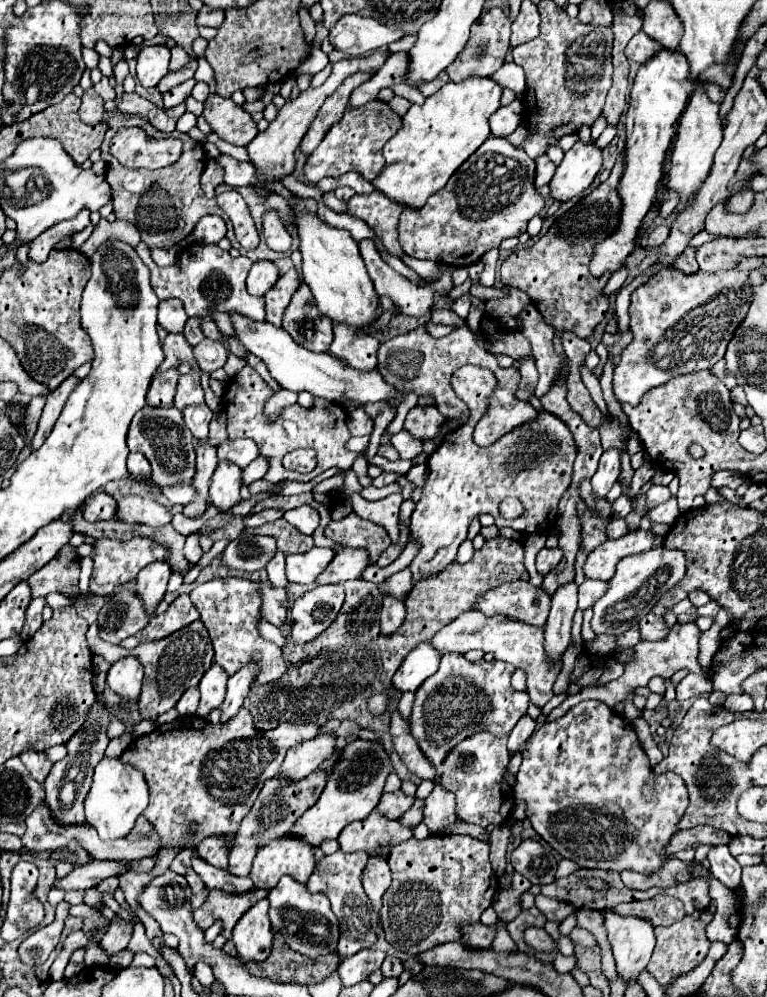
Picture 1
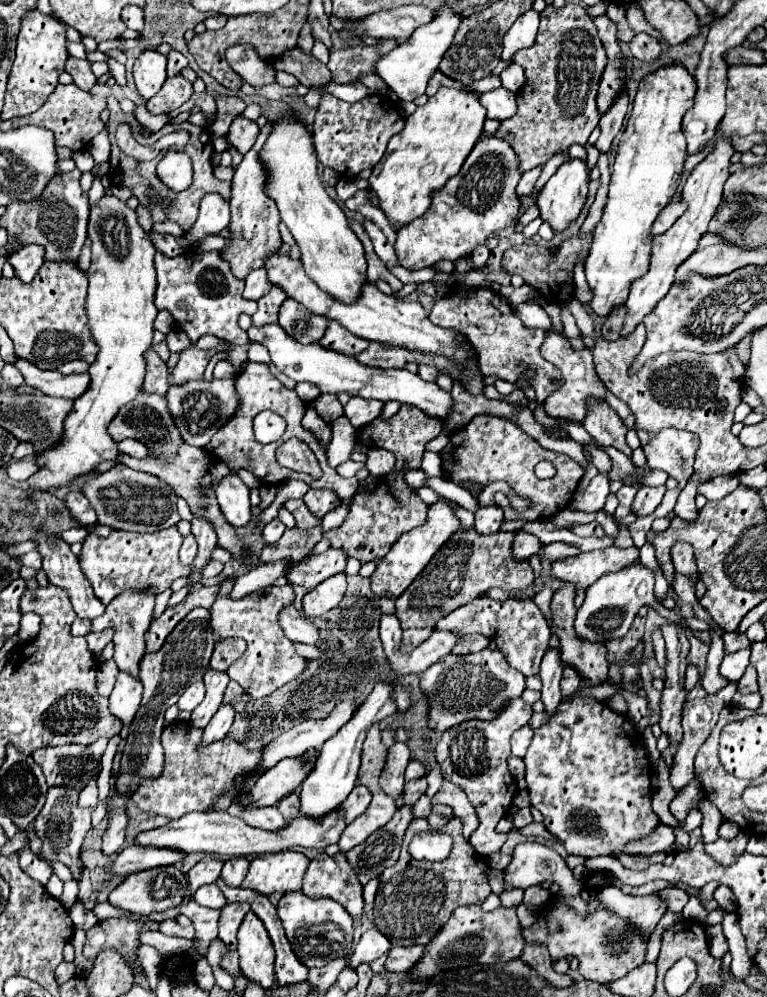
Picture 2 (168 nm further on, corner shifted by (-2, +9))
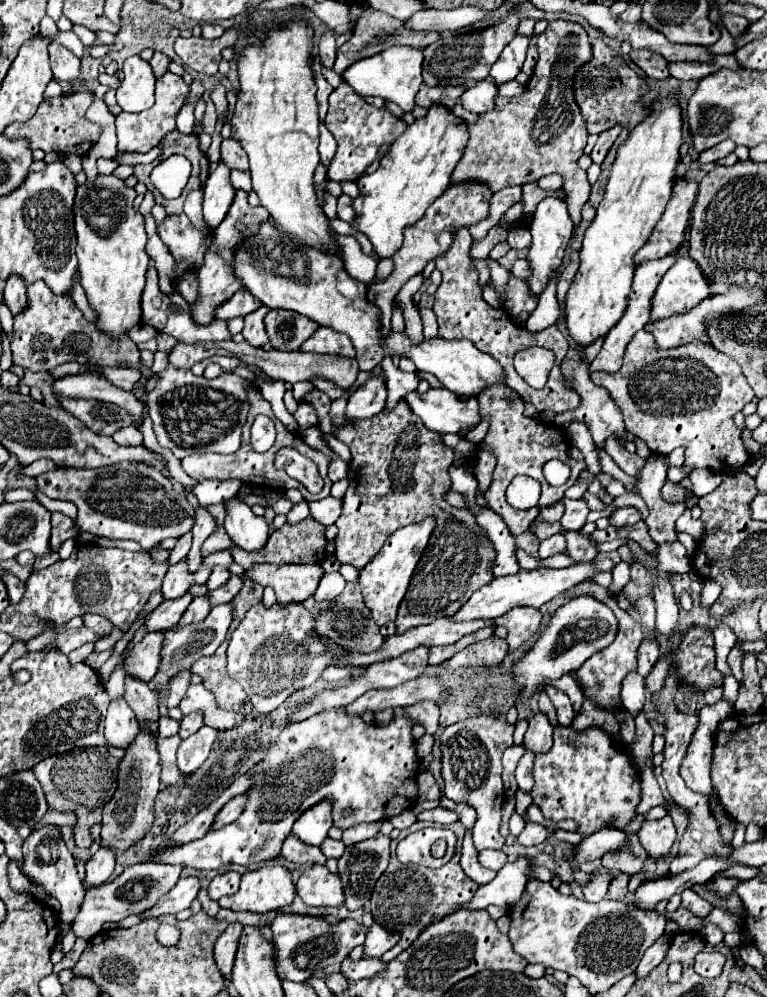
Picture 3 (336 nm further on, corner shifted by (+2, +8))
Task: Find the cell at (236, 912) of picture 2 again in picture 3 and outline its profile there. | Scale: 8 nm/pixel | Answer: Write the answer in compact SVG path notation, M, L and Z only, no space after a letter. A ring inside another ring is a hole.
M229 923L227 929L215 941L215 963L225 977L231 975L231 967L237 951L237 939L241 931L243 931L241 923Z

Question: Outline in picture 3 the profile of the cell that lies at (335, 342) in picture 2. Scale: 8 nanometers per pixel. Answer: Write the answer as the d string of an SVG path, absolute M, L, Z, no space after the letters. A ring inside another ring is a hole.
M319 327L299 349L311 351L311 353L339 353L345 357L355 357L355 349L349 337L333 329L323 329L323 327Z

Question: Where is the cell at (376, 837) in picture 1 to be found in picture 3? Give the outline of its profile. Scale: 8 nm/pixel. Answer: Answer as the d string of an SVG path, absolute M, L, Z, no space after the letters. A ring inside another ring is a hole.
M375 821L375 825L353 825L351 829L345 829L345 831L343 831L341 841L343 841L345 845L355 845L355 843L359 843L359 841L371 839L371 837L375 837L375 835L379 833L381 825L383 825L383 821L381 821L381 823Z

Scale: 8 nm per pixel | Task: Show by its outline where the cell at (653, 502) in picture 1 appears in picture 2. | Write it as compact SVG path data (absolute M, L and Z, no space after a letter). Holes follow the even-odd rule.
M643 486L643 488L639 488L639 492L631 504L631 514L635 514L635 516L651 514L661 504L663 494L665 494L665 486L659 486L659 488Z

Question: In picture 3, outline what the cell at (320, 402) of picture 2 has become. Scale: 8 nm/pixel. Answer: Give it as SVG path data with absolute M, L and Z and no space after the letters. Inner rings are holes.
M301 401L301 403L299 403L299 409L293 413L293 417L297 419L297 423L299 423L301 429L307 429L307 427L311 427L311 425L317 425L315 407L313 407L313 405L307 405L307 401Z

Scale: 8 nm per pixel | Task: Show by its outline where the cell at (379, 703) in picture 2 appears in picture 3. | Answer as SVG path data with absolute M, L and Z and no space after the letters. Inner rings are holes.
M319 801L311 809L303 811L303 815L295 821L293 833L307 845L321 845L323 837L327 837L329 827L333 825L331 817L331 801Z

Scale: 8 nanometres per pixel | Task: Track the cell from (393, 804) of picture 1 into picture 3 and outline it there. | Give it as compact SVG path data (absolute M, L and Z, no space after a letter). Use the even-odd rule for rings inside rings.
M421 771L417 775L417 785L419 785L419 789L417 789L415 803L423 803L427 799L439 799L439 791L441 789L439 789L435 777L429 771Z

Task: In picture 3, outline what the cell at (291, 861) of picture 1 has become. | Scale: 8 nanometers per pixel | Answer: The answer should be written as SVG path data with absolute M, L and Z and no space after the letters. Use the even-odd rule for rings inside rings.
M267 865L241 875L241 887L231 897L219 899L221 907L235 911L267 913L285 907L295 897L291 871L283 865Z

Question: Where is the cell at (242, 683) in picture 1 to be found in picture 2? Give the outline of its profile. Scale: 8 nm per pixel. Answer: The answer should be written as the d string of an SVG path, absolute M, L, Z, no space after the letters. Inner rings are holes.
M221 706L217 710L217 714L211 718L211 722L207 724L207 728L203 730L203 738L201 738L201 746L207 746L211 742L217 742L221 738L227 736L231 724L233 724L233 708L231 706Z

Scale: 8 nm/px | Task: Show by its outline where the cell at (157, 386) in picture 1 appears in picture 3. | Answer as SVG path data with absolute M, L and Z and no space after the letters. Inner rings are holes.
M35 281L27 287L27 309L23 313L17 313L15 317L11 351L13 363L31 371L49 371L69 361L101 367L119 367L123 363L131 369L141 369L141 353L131 339L123 339L119 343L111 341L83 317L71 295L65 293L63 297L59 297L51 293L51 289L43 285L43 281Z

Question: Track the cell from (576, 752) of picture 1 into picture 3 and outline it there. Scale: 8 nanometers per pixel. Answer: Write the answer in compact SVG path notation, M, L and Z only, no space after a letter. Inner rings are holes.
M555 725L553 747L547 753L535 755L533 779L535 779L535 785L531 789L531 797L533 797L533 803L543 811L543 817L553 823L559 823L565 819L575 821L577 833L583 835L583 839L603 827L625 829L637 817L637 805L641 801L639 771L635 769L627 749L615 743L601 727L575 731L573 725Z

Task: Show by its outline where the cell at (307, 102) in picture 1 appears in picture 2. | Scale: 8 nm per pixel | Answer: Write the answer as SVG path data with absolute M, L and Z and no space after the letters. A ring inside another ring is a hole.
M265 124L261 128L261 134L255 142L255 148L243 156L243 162L235 168L235 176L231 180L231 222L229 222L229 244L225 244L219 250L219 256L229 262L229 268L235 278L245 280L245 276L257 268L263 266L263 260L269 252L277 250L281 246L281 236L279 236L279 212L275 208L275 202L265 196L263 184L265 184L265 172L263 164L259 164L257 152L259 146L263 146L267 132L271 130L271 124Z

